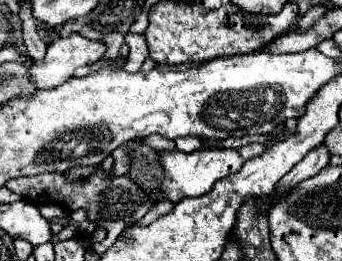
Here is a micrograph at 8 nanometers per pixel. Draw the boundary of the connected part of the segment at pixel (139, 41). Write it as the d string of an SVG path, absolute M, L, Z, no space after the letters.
M127 33L125 41L129 45L129 55L127 55L127 63L123 65L123 69L127 73L135 73L141 69L143 61L147 59L149 51L147 51L147 41L143 35L135 35L135 33Z

